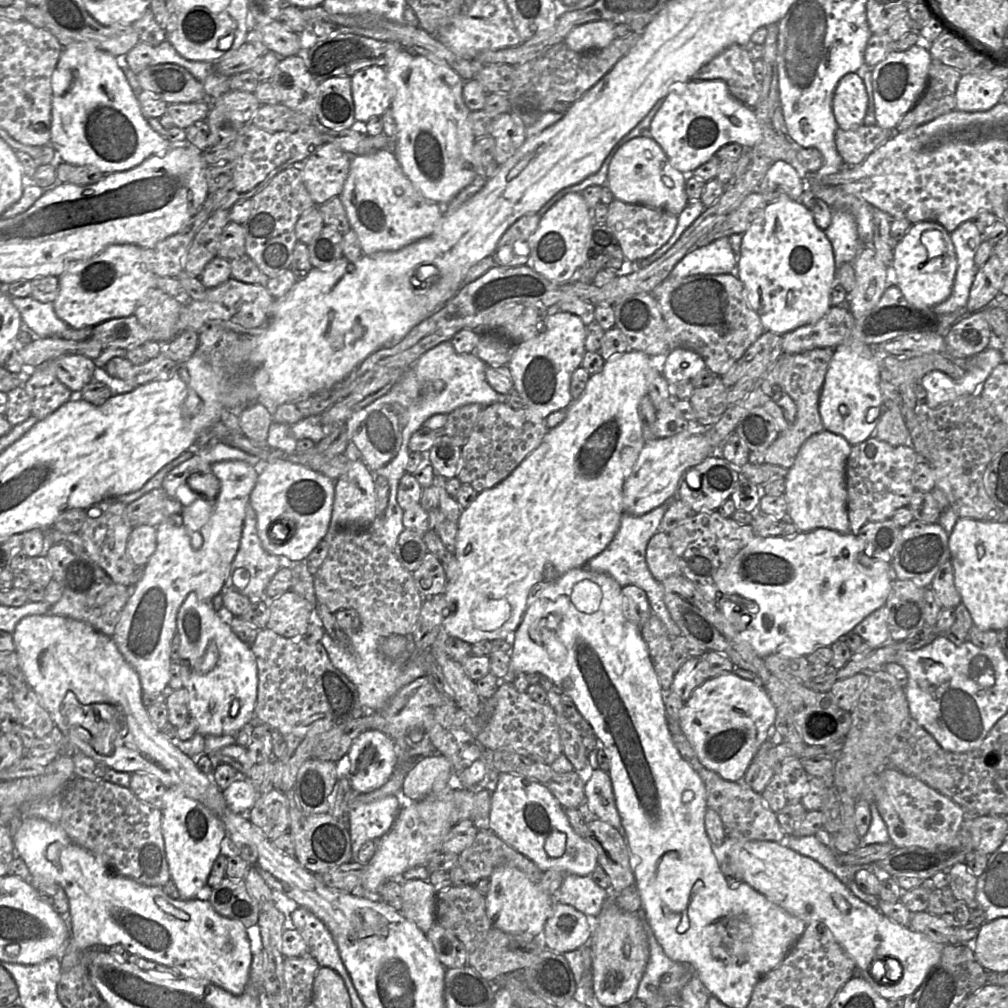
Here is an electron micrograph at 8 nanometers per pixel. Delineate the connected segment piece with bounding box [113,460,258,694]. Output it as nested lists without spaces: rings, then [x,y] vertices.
[[[227,460],[212,463],[211,473],[220,481],[220,490],[214,499],[199,495],[192,505],[181,505],[181,515],[173,514],[156,527],[156,550],[144,566],[140,581],[130,590],[115,629],[113,640],[124,659],[137,672],[143,693],[162,693],[169,684],[171,641],[177,633],[177,613],[187,595],[195,592],[200,600],[209,602],[221,593],[239,548],[247,506],[258,472],[247,462]]]

